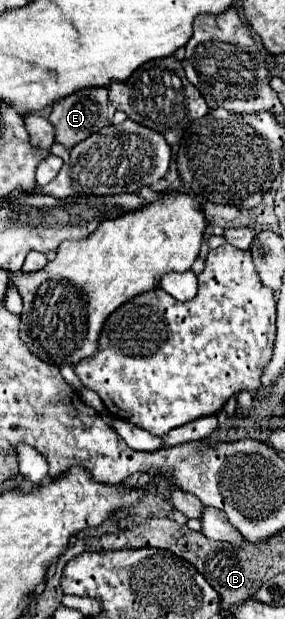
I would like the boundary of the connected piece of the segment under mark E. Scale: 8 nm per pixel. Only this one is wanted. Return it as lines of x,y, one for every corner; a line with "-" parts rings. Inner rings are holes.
81,89
53,105
53,111
49,115
49,121
55,125
55,143
61,143
63,147
71,149
77,143
85,141
89,135
97,133
101,127
107,125
107,89

